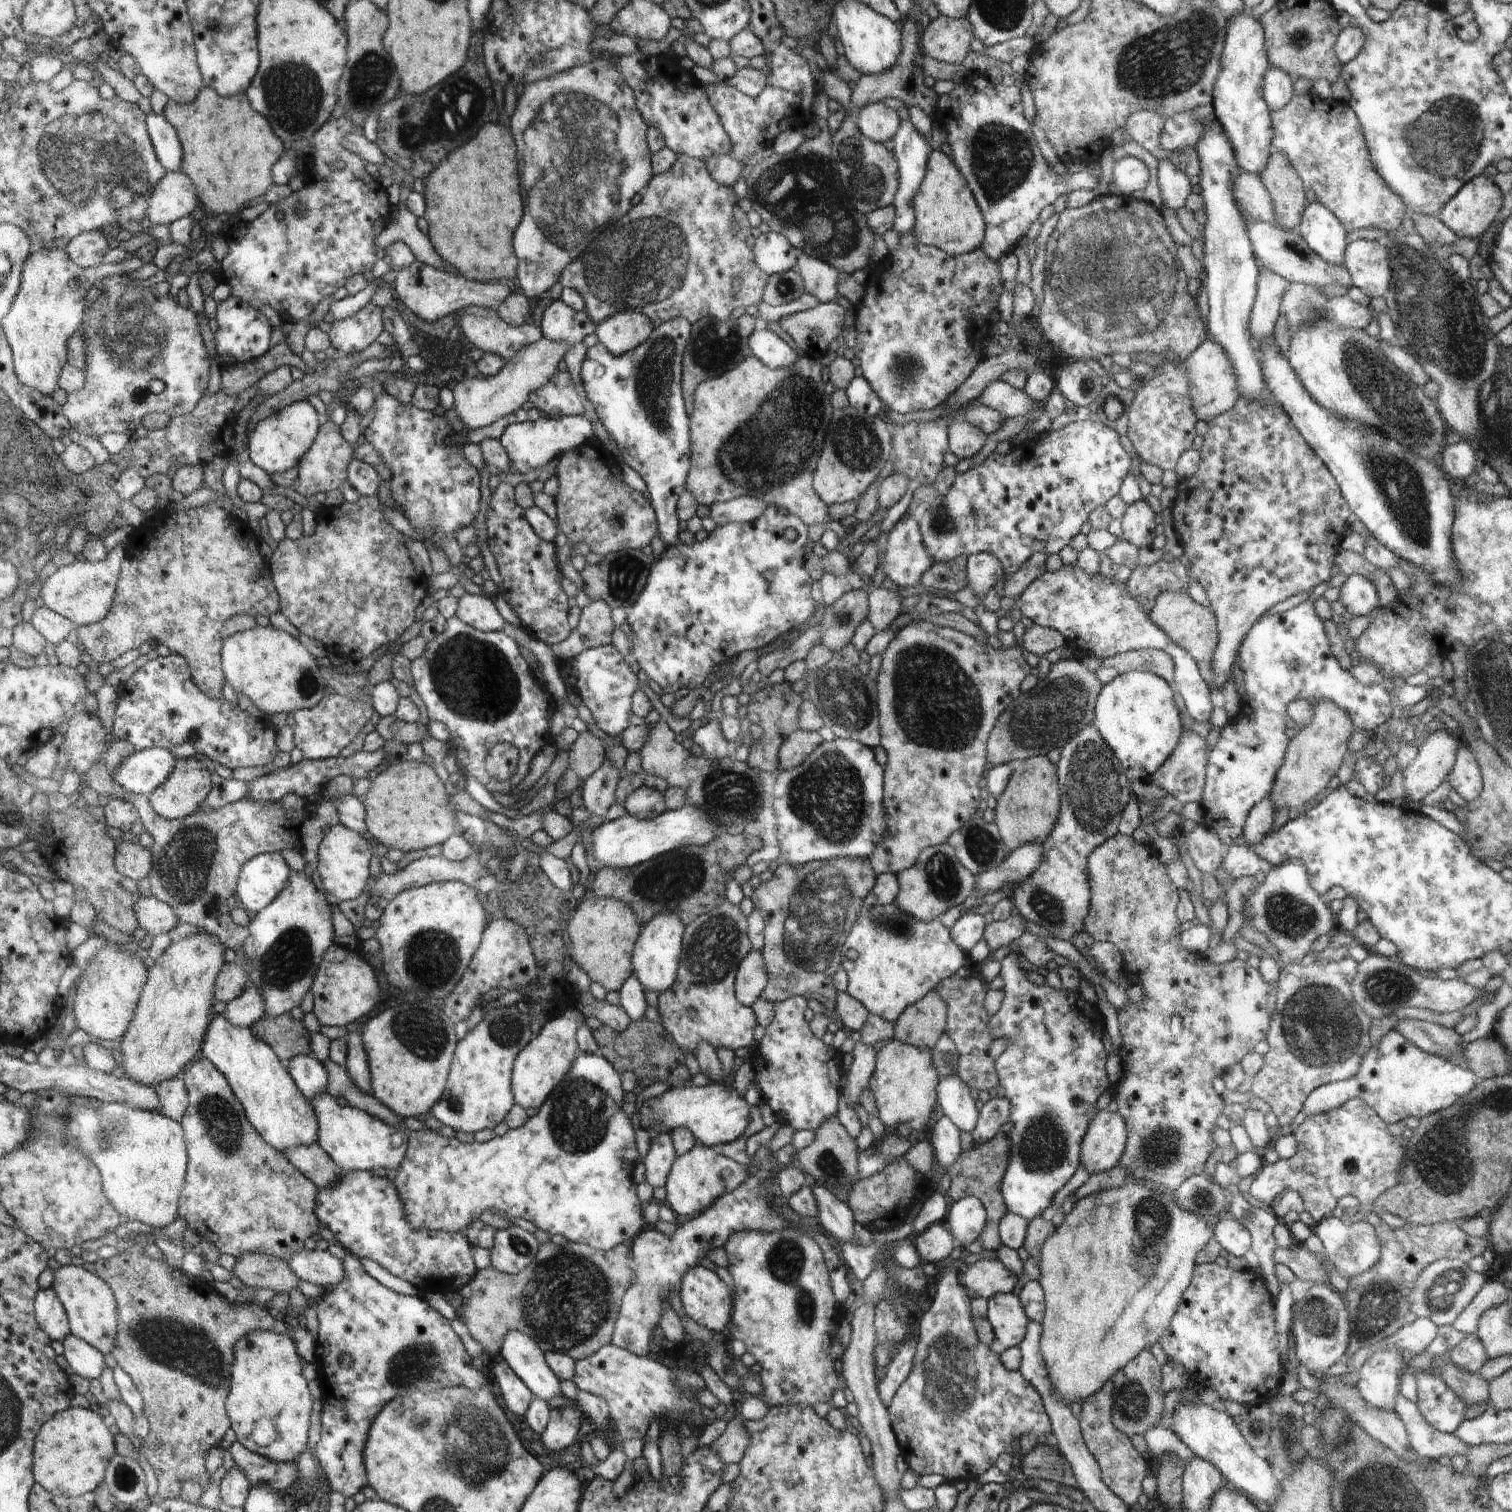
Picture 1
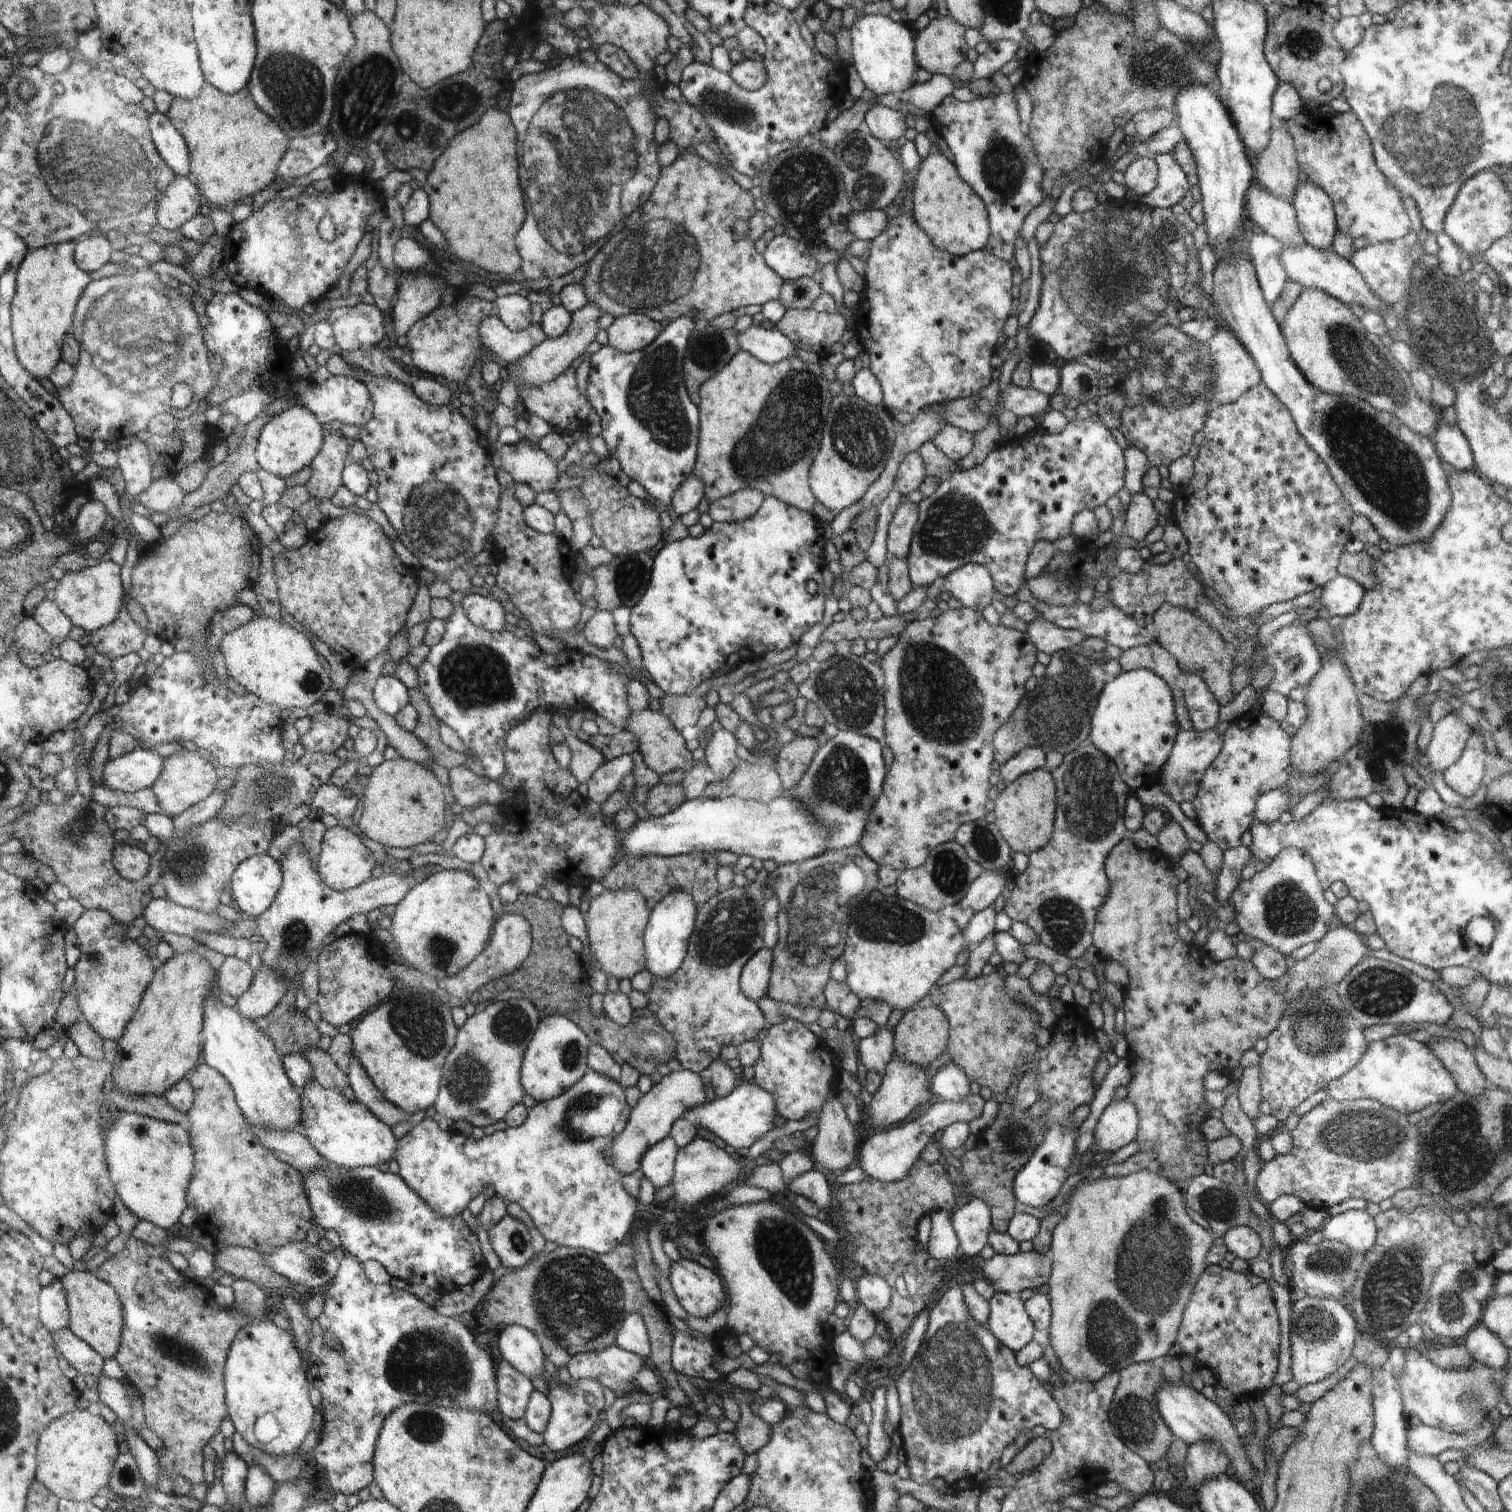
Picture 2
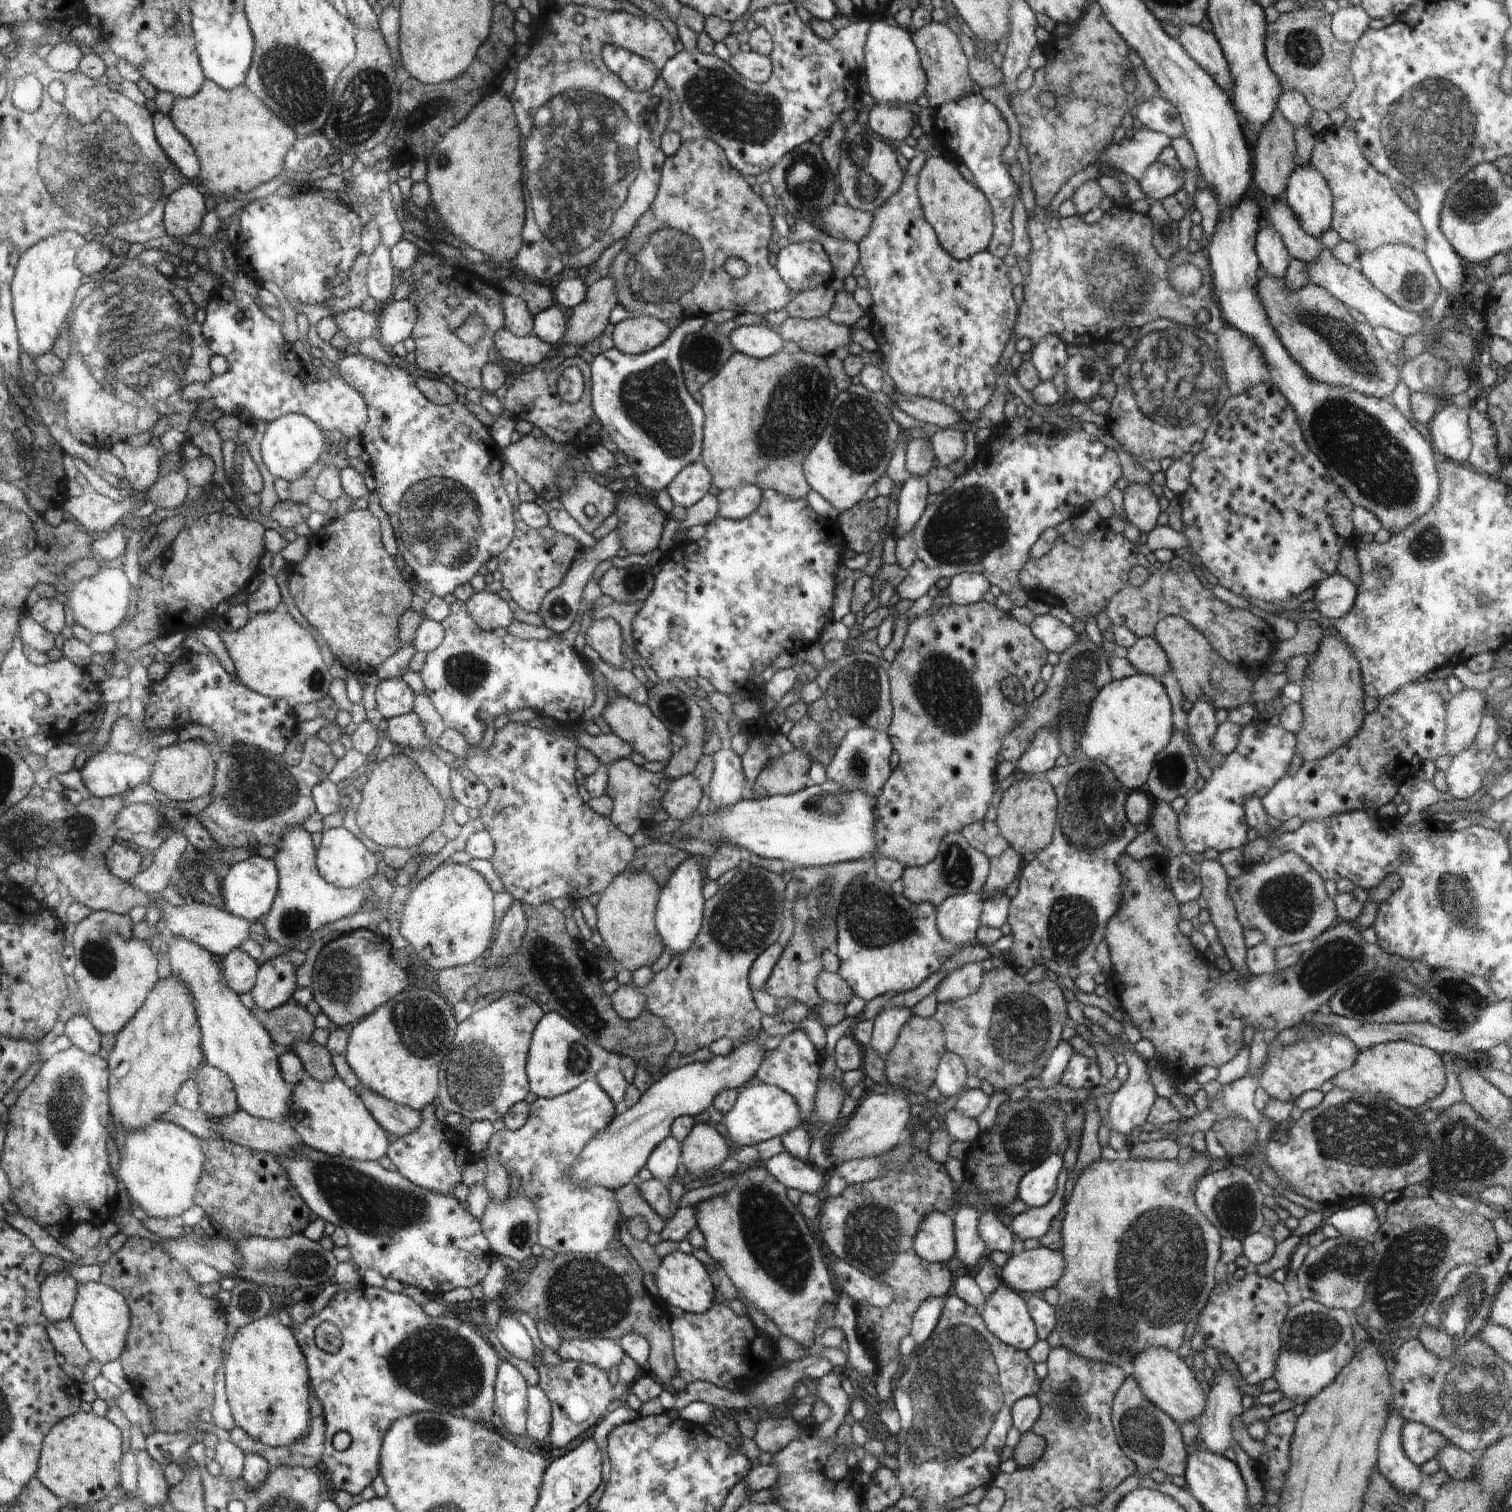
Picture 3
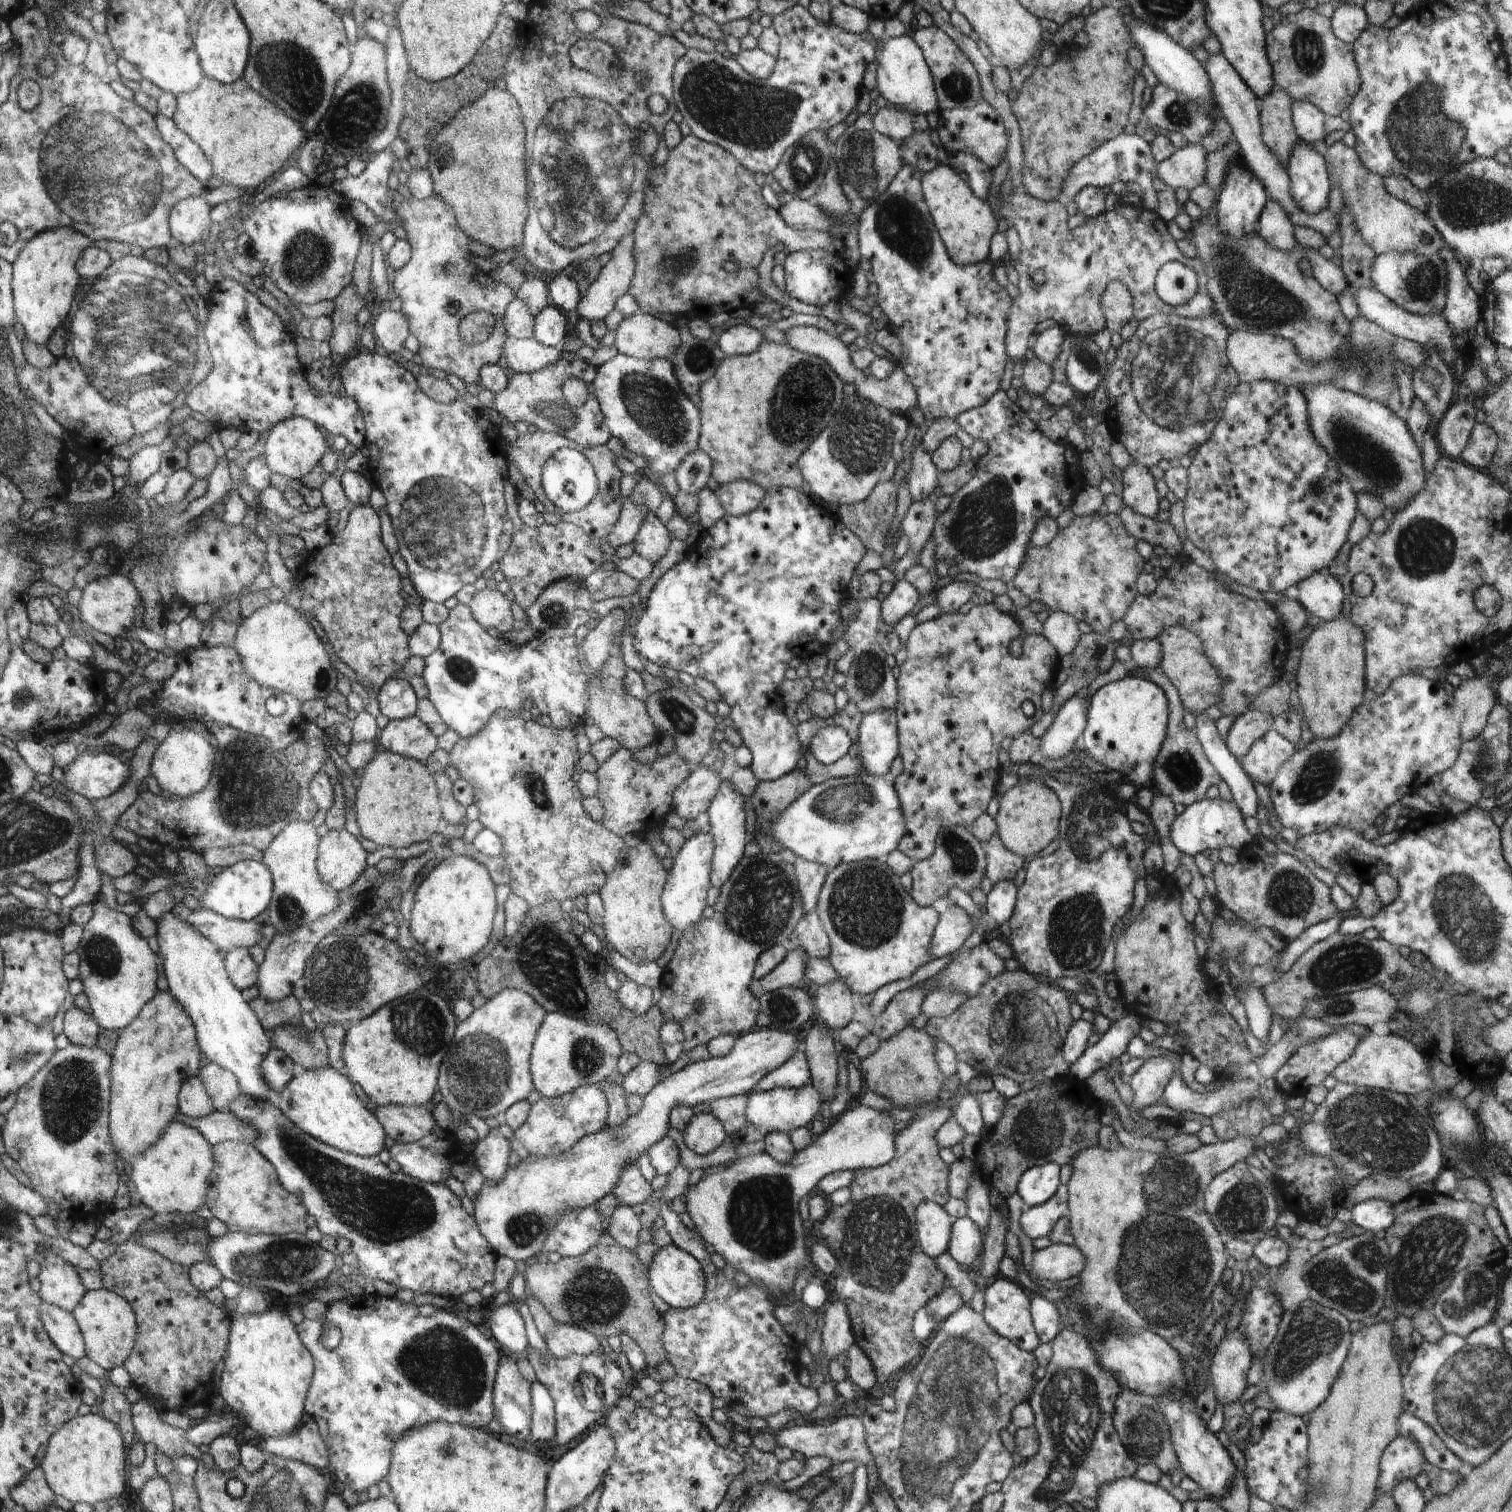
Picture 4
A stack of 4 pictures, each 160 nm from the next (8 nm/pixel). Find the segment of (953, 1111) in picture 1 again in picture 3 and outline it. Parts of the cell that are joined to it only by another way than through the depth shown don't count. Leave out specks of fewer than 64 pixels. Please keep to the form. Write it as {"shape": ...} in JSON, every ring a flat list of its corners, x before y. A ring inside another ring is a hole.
{"shape":[[948,1051,940,1061,936,1073,936,1088,947,1098,958,1094,968,1077,964,1061,960,1056]]}

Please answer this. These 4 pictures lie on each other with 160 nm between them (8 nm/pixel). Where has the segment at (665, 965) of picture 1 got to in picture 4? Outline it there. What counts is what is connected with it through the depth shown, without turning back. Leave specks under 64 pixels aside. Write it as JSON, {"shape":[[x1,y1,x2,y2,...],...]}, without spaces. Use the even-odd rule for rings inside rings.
{"shape":[[700,832,687,840,682,850,673,858,667,887,663,893,663,910,672,928,684,932,692,929,702,920,702,913,707,907,707,892,711,887,711,866,714,864,714,839,710,833]]}

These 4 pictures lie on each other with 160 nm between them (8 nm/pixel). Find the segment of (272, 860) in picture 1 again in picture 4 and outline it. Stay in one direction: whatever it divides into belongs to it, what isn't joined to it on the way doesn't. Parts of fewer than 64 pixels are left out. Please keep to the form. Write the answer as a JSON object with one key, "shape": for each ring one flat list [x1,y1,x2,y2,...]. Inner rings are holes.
{"shape":[[245,860,215,871,200,902,224,918,249,921,269,907,273,896,274,878,271,870,262,862]]}

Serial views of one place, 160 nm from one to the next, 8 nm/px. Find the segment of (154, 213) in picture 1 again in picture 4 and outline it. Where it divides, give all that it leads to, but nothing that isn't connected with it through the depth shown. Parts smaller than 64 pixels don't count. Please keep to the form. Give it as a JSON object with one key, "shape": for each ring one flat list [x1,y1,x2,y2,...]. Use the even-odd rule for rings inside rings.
{"shape":[[192,196,178,201,172,207,172,238,177,244,191,246,194,242,204,242,204,236,210,234,210,208,204,197]]}

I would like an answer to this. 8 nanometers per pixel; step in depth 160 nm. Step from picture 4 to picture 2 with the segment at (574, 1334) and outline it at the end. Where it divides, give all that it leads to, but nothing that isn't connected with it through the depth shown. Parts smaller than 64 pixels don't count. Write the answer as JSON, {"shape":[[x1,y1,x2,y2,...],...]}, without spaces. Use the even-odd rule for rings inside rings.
{"shape":[[616,1344,597,1351,574,1353,567,1362,572,1379,596,1378,602,1386,614,1390,617,1397,624,1396,620,1392,630,1390,630,1382,640,1366,642,1360,637,1354]]}

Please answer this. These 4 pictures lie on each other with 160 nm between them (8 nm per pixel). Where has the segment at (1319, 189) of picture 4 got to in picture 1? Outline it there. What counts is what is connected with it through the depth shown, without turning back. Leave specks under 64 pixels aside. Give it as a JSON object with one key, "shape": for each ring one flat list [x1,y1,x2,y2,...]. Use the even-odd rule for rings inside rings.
{"shape":[[1320,201,1307,202,1296,230,1323,261,1341,264,1348,244,1347,232,1336,215]]}

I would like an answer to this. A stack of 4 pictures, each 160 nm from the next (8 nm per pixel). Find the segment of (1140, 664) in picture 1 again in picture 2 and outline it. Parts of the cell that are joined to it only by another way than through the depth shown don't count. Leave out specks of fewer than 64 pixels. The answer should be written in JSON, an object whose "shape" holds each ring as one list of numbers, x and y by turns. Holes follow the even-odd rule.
{"shape":[[1157,640,1122,651,1118,660,1122,672,1148,669,1163,678,1168,684,1176,681,1182,671,1178,661,1167,650,1164,650]]}

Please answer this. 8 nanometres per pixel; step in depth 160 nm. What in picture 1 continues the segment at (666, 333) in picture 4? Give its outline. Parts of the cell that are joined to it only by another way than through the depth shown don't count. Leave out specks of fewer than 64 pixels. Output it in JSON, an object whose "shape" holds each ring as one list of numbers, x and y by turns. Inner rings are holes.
{"shape":[[623,310,599,322,595,333,613,355,621,355,642,345,651,336,652,322,644,313]]}

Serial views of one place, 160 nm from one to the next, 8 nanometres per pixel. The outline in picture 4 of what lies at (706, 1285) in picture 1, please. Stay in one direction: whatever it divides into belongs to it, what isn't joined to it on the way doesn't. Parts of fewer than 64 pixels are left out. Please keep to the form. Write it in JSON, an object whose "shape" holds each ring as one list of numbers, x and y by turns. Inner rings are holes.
{"shape":[[673,1243,660,1246,648,1270,648,1282,651,1283,652,1292,655,1292,664,1302,674,1309,688,1309,700,1305,704,1296,704,1271,703,1266,694,1255,688,1254]]}

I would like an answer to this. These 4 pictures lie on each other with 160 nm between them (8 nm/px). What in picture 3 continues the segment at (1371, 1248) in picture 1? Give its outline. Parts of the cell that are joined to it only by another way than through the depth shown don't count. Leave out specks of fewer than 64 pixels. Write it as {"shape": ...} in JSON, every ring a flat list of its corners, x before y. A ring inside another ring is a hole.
{"shape":[[1356,1201,1347,1204,1341,1211,1327,1214,1324,1224,1332,1224,1341,1235,1372,1240,1380,1224,1374,1207,1369,1201]]}

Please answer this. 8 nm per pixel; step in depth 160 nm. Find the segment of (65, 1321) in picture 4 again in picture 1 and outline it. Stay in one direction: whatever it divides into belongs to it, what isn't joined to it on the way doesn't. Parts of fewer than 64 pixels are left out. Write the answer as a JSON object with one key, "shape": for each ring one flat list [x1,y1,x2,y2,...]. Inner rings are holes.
{"shape":[[73,1332,66,1338,64,1347,64,1355,76,1374,87,1378,89,1381,94,1380,94,1378,100,1380,103,1377,108,1364,106,1364,106,1356,98,1347,81,1339]]}

